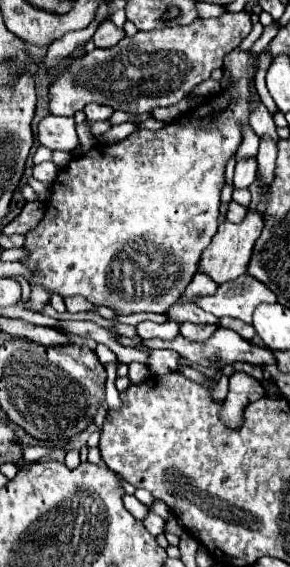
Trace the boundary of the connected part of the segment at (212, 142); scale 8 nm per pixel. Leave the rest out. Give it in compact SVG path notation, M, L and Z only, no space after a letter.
M235 49L233 53L229 53L225 57L225 71L233 79L233 91L221 91L219 95L207 97L199 109L193 109L193 111L185 113L181 119L169 123L165 129L159 129L159 131L139 129L139 131L131 133L127 139L123 139L119 143L113 143L113 145L99 143L99 145L91 147L85 155L71 159L71 163L59 171L57 179L51 185L51 195L43 203L45 217L41 219L41 223L35 229L25 233L23 247L29 251L29 257L21 259L21 263L31 271L31 279L29 279L31 297L29 297L29 301L25 305L25 309L41 313L41 309L51 301L51 295L57 293L61 297L81 295L81 297L85 297L87 301L91 301L97 307L105 305L105 307L113 309L117 315L131 315L131 313L139 313L139 311L165 313L183 295L185 287L191 283L191 279L193 279L193 275L197 271L197 261L199 261L203 249L209 245L209 239L217 231L221 187L225 183L225 163L237 151L237 147L241 145L241 125L249 123L247 117L249 117L249 111L251 111L249 95L255 95L255 87L249 83L249 77L255 75L257 61L251 61L247 51Z

